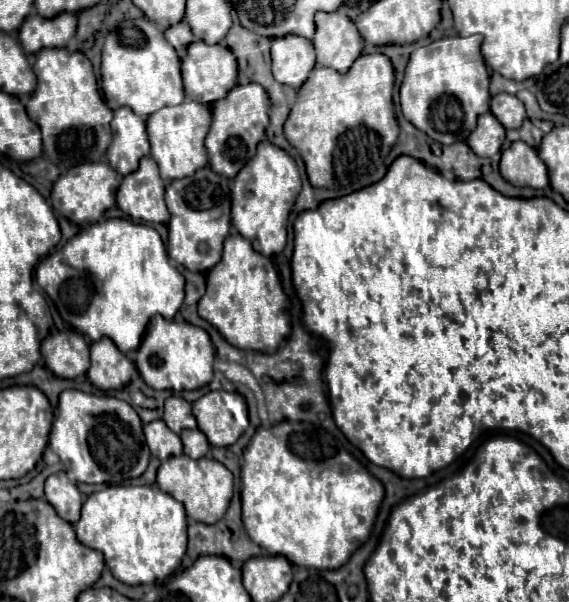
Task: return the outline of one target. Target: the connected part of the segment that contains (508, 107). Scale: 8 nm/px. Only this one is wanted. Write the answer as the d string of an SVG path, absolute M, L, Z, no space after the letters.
M496 94L492 96L492 114L500 120L504 128L520 128L526 118L524 104L514 94Z

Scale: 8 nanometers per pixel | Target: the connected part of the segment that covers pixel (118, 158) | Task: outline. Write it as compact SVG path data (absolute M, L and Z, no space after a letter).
M128 106L114 110L112 120L112 144L106 150L106 158L122 176L138 168L138 160L150 152L144 118L134 114Z

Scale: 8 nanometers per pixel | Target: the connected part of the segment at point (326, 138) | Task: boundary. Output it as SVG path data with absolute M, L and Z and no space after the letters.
M362 54L346 74L324 66L312 68L286 120L286 138L300 150L314 188L334 190L338 198L386 174L386 160L398 138L392 88L394 68L384 54Z

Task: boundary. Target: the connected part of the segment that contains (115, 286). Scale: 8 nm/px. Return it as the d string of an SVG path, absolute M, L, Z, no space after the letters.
M110 218L94 222L72 236L66 246L54 254L48 254L36 268L36 282L52 298L60 316L70 322L78 332L92 340L100 336L112 336L118 348L124 352L136 350L144 336L144 328L154 314L174 318L184 300L184 276L174 264L170 264L160 234L146 226L124 218Z

